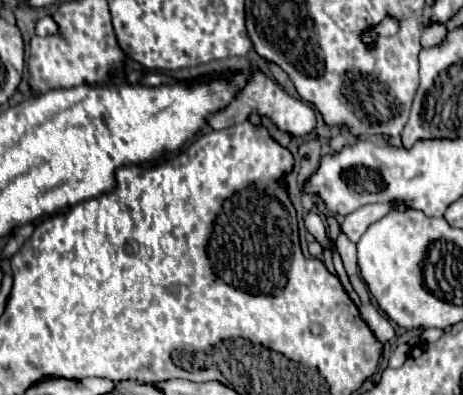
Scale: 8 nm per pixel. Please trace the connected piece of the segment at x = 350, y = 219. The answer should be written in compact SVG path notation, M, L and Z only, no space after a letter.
M387 201L387 203L373 203L373 205L359 207L357 211L349 213L345 217L345 221L341 223L341 231L353 243L357 243L361 239L361 235L367 231L367 227L373 225L373 223L377 223L379 219L383 219L391 209L407 211L407 205L405 205L405 201Z

